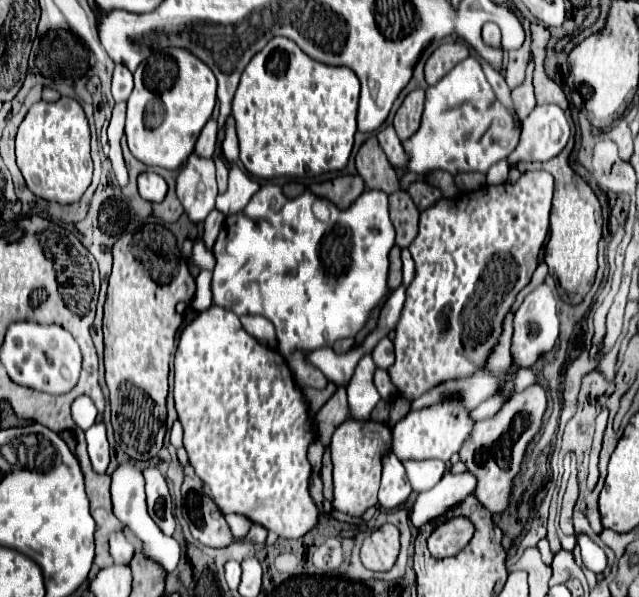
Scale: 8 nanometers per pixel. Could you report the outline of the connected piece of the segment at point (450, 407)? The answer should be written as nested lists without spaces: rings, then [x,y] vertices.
[[[443,401],[439,405],[407,413],[393,429],[393,453],[399,461],[425,461],[425,459],[441,459],[449,461],[453,453],[459,451],[465,437],[469,437],[473,429],[473,421],[459,401]]]

